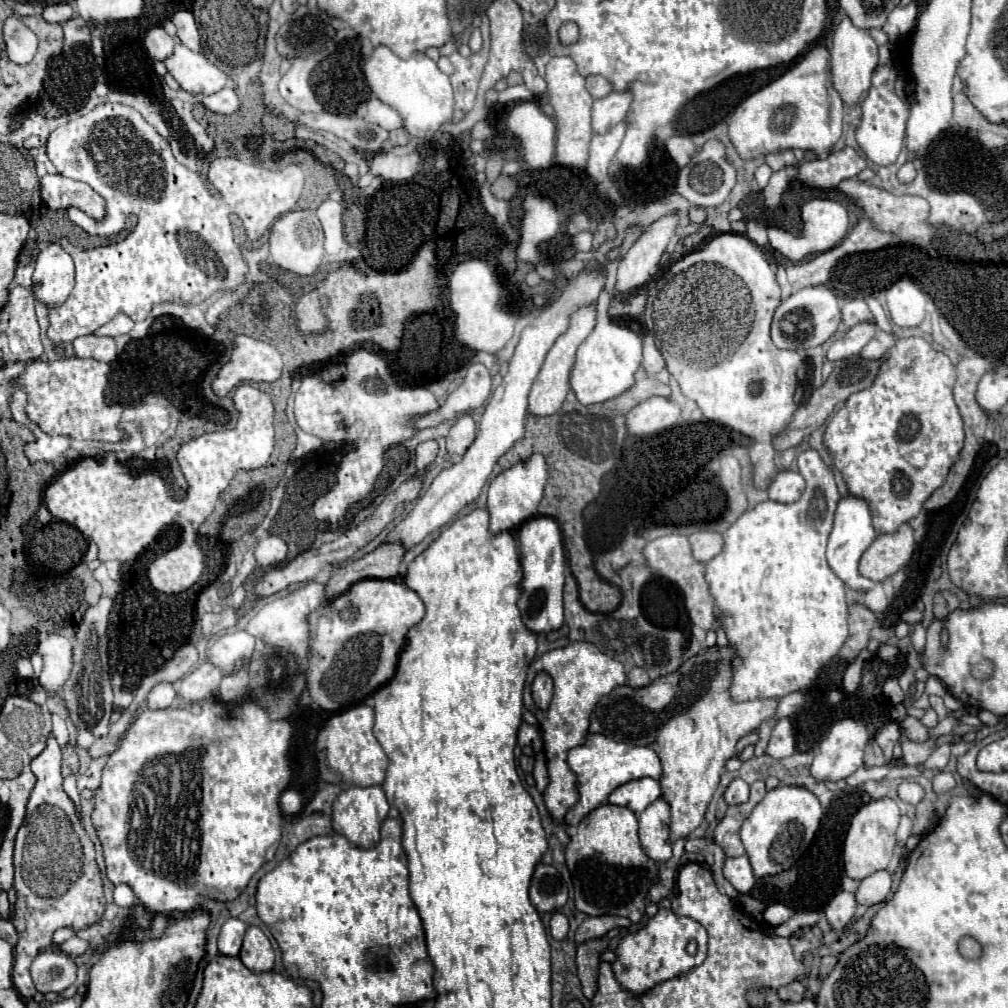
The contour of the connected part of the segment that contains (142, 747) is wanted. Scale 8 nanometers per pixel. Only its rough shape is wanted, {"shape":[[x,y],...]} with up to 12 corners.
{"shape":[[145,709],[91,815],[153,913],[235,899],[281,841],[291,725]]}

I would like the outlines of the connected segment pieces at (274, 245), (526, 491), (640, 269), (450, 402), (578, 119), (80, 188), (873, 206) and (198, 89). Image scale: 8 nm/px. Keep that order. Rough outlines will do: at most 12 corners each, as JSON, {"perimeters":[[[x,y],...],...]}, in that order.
{"perimeters":[[[313,211],[271,227],[269,251],[285,271],[319,269],[323,229]],[[543,455],[499,473],[487,491],[489,533],[533,519],[547,483]],[[677,215],[655,221],[619,261],[613,295],[641,289],[657,271]],[[473,363],[467,377],[437,411],[417,417],[419,429],[435,427],[483,407],[491,375]],[[573,59],[547,63],[547,97],[555,109],[563,167],[589,159],[591,105]],[[59,173],[41,179],[49,209],[75,205],[101,219],[101,197]],[[859,179],[835,189],[875,229],[923,249],[935,245],[929,203]],[[177,43],[165,61],[189,93],[211,95],[229,85],[205,55]]]}

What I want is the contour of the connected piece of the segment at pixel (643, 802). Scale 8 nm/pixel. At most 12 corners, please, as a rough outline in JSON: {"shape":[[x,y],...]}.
{"shape":[[651,777],[617,787],[609,803],[627,807],[635,815],[661,797]]}

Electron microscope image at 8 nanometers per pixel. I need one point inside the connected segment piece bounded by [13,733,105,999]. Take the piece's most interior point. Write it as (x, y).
(58, 883)

